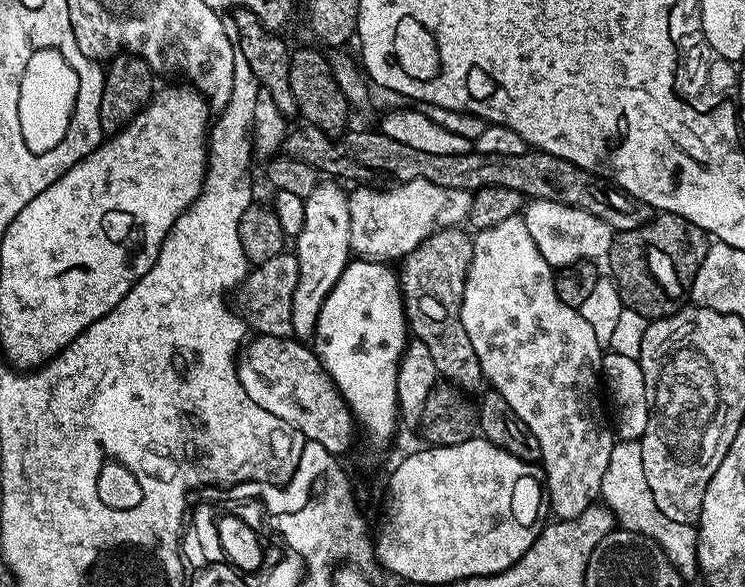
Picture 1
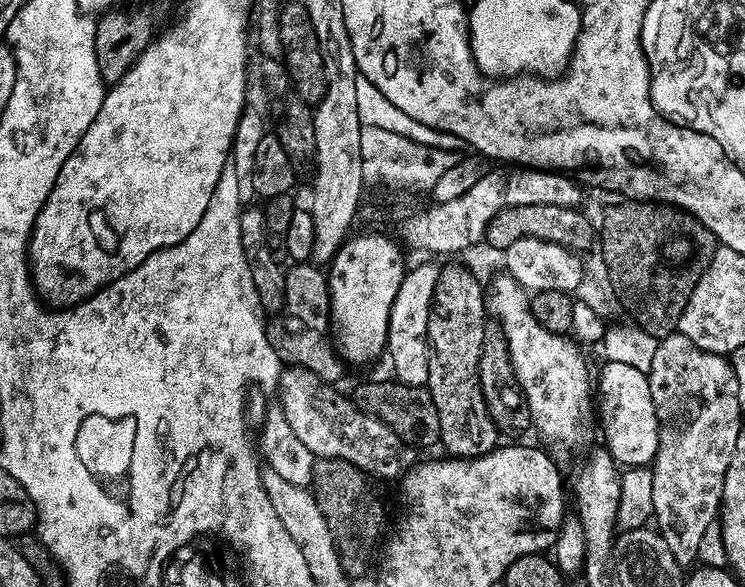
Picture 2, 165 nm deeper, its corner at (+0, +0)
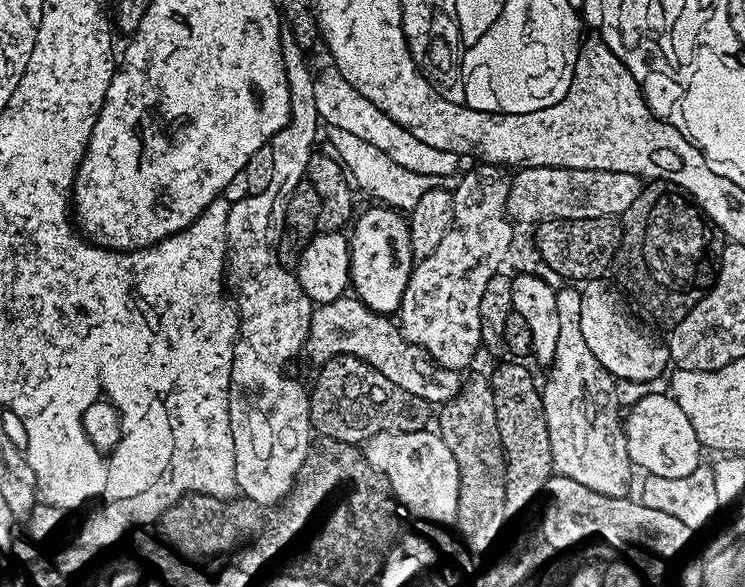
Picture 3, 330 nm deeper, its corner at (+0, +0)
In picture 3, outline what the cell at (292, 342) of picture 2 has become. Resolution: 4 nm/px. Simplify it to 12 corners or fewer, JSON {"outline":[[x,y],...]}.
{"outline":[[352,294],[313,307],[306,356],[353,356],[433,406],[460,393],[395,319]]}

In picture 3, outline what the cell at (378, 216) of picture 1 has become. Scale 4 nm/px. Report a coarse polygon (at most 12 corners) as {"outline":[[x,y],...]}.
{"outline":[[522,168],[508,186],[517,225],[620,218],[641,177]]}

